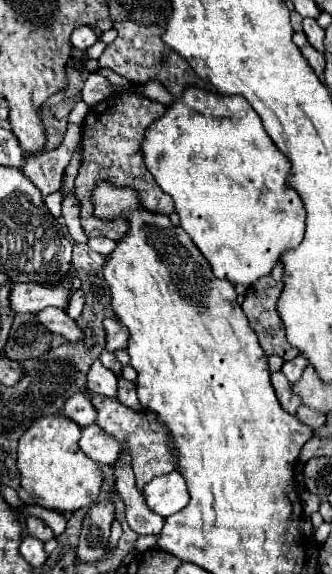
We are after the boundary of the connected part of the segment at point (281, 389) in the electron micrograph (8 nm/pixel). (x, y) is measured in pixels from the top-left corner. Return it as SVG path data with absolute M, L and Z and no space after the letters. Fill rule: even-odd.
M281 371L277 373L271 373L271 383L275 387L275 393L277 393L277 399L281 403L281 407L287 411L287 413L297 413L297 407L301 405L301 399L297 395L297 401L295 401L295 395L291 391L291 383L285 379L285 375Z

